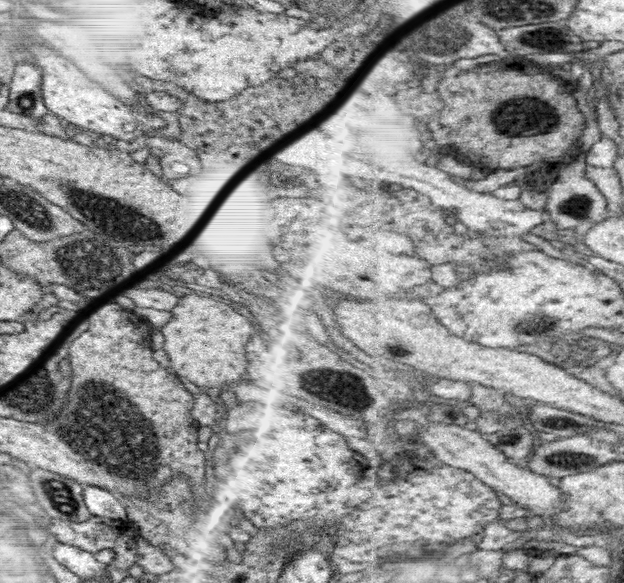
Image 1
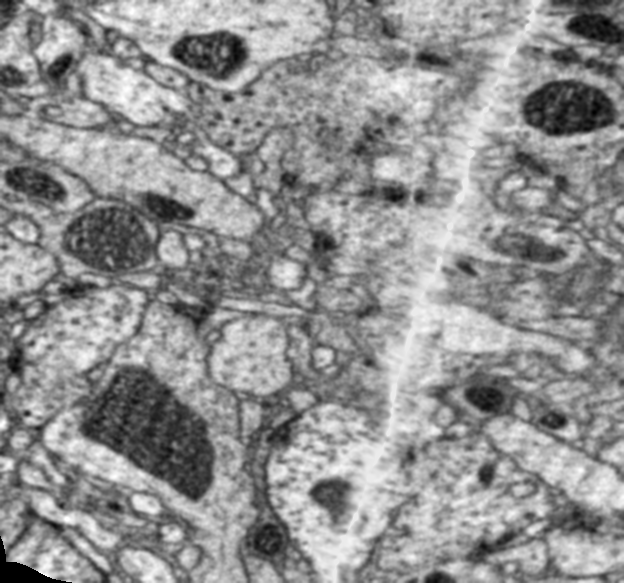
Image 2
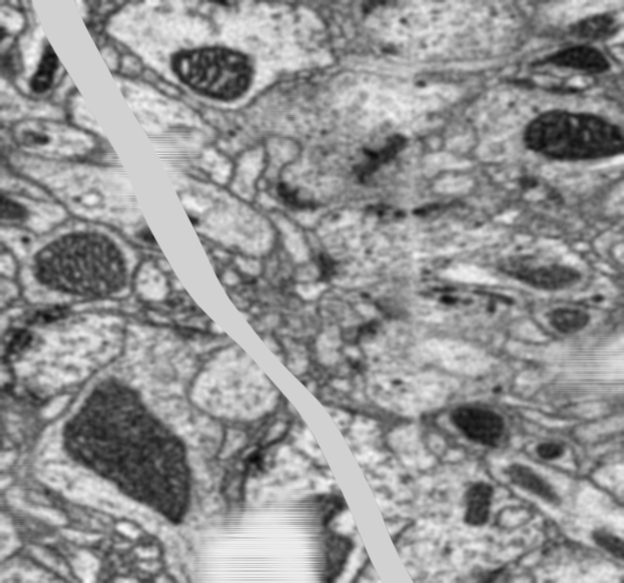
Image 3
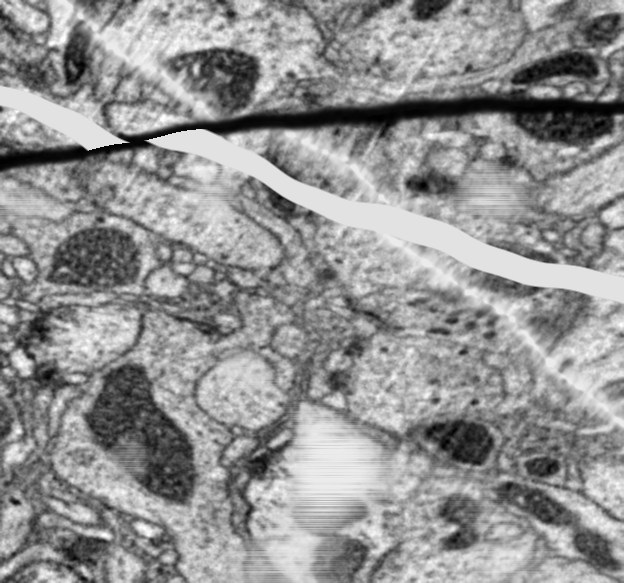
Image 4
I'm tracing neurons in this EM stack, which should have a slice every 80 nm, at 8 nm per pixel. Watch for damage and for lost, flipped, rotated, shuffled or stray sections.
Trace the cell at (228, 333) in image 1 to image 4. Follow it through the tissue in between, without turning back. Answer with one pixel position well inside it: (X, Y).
(241, 392)

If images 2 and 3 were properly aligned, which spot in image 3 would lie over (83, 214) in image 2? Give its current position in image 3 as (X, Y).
(58, 240)

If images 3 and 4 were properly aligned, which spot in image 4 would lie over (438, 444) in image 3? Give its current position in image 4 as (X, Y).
(426, 463)

